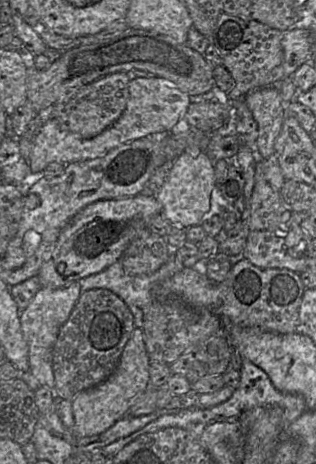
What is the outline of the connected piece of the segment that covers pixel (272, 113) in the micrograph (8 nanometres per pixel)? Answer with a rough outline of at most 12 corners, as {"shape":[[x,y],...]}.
{"shape":[[277,85],[243,101],[258,125],[256,149],[266,160],[287,116]]}

